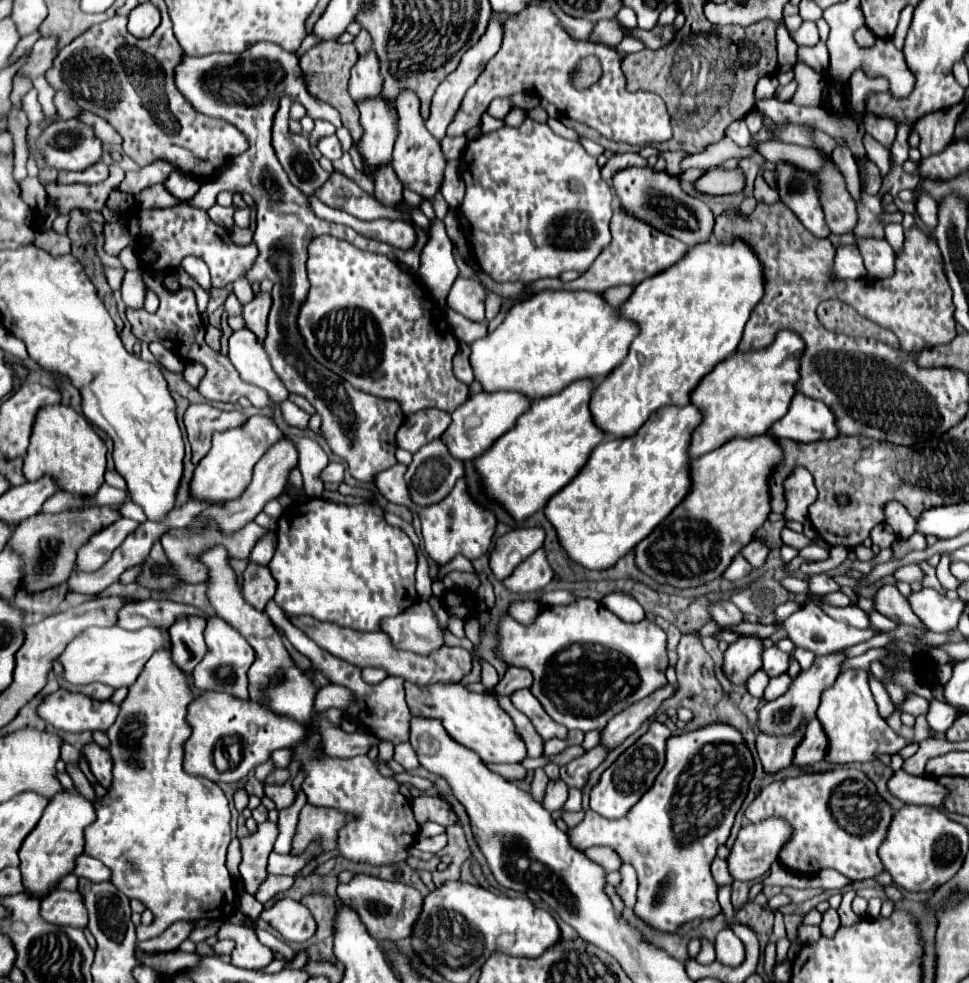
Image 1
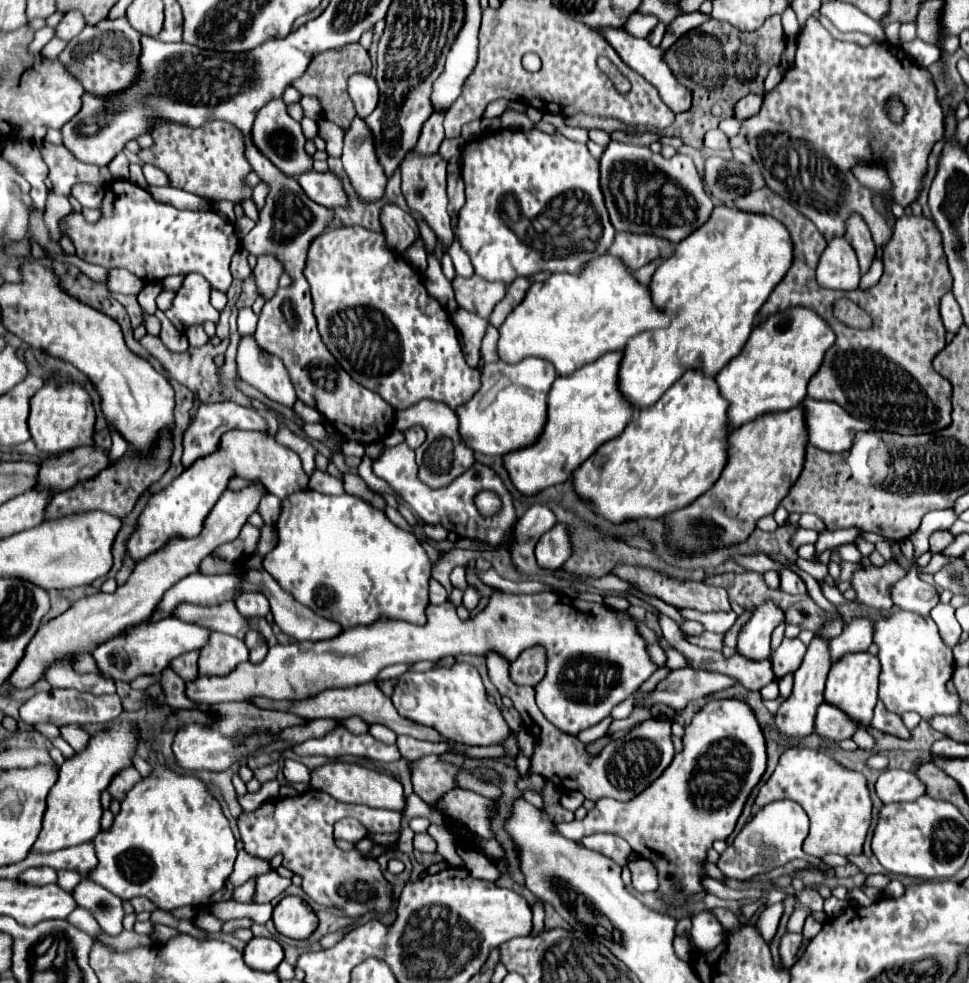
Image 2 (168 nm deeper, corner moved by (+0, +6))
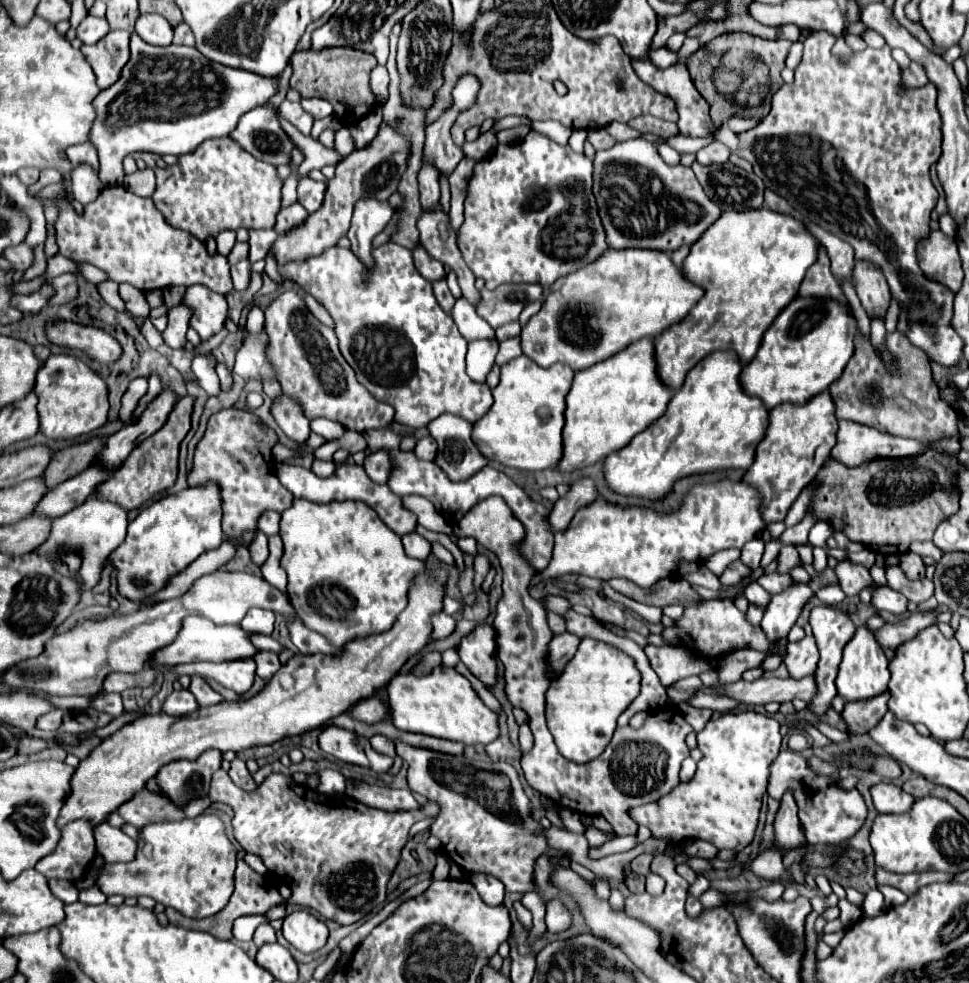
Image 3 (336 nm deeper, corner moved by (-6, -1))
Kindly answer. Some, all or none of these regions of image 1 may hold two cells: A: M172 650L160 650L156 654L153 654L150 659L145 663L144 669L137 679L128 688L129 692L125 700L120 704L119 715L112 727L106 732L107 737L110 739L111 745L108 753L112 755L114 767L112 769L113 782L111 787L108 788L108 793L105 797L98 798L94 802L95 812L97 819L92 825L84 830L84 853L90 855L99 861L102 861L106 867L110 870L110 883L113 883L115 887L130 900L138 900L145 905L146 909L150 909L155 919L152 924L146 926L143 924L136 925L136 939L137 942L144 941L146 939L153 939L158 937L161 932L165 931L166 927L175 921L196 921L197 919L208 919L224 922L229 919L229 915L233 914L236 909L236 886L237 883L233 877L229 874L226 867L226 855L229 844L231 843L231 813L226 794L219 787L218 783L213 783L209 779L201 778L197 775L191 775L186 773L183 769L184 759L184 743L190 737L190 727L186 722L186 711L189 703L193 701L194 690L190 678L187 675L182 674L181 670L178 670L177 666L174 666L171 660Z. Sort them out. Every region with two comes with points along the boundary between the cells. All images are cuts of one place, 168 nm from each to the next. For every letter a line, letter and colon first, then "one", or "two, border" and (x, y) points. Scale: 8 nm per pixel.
A: one

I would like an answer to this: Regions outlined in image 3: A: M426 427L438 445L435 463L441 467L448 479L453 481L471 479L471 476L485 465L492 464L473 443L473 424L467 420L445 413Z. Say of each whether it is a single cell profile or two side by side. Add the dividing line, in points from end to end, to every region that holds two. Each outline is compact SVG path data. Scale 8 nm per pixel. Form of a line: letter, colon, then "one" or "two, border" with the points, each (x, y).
A: one

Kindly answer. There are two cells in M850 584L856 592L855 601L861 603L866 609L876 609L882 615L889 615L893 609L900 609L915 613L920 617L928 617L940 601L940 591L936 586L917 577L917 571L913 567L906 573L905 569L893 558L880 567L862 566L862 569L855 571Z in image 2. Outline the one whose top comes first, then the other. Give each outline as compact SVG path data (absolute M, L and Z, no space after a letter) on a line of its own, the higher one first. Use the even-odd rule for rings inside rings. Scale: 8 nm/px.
M891 558L880 567L871 565L855 571L851 585L856 600L866 609L876 609L882 615L889 615L895 609L890 597L890 586L905 577L905 569Z
M913 567L905 577L890 586L890 597L895 609L909 611L920 617L930 616L931 611L939 604L939 595L939 589L917 577L917 571Z

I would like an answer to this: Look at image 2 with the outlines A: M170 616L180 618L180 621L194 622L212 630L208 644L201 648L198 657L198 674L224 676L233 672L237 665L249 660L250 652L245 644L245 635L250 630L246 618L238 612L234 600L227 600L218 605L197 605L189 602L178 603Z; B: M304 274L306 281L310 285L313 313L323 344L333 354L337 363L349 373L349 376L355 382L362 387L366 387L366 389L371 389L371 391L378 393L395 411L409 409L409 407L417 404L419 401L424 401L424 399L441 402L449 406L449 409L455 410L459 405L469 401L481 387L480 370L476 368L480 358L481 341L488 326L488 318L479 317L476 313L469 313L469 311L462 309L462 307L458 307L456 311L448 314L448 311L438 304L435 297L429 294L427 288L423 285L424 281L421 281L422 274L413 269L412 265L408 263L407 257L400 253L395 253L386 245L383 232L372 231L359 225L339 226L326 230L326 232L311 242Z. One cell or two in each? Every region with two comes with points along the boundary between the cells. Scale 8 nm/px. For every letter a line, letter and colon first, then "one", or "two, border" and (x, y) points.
A: two, border (212, 631), (226, 632), (243, 639)
B: two, border (450, 314), (449, 318), (457, 331), (464, 360), (475, 368)

